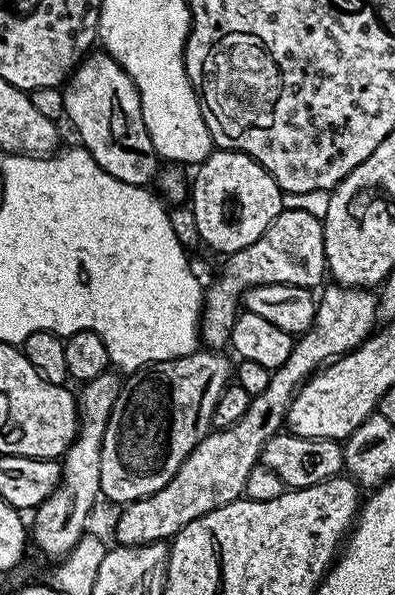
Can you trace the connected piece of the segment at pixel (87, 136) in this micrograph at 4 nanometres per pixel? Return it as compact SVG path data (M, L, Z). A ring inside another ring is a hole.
M91 52L79 62L62 90L64 96L65 117L70 118L74 130L78 133L77 141L86 149L90 157L104 168L116 180L133 186L151 185L150 181L158 174L158 158L160 151L152 144L148 128L144 124L142 115L142 97L138 94L138 85L124 72L124 68L105 52Z

